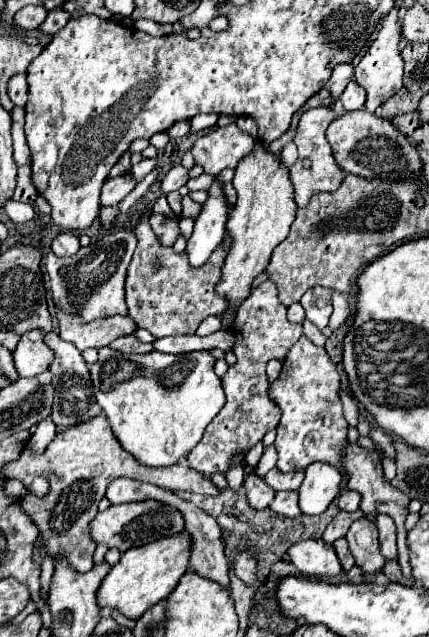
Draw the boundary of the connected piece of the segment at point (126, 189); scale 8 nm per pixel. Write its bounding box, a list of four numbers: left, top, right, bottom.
[100,174,136,206]

